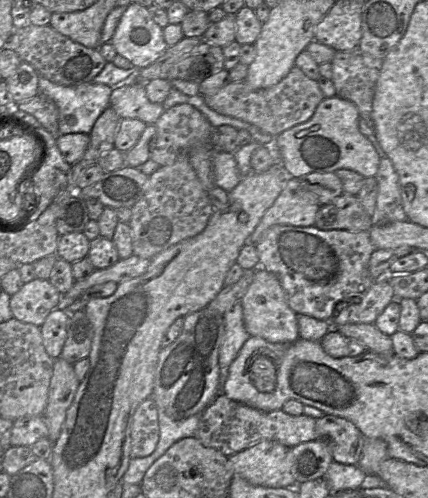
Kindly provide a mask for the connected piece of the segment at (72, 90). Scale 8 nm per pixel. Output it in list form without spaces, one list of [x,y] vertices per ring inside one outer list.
[[[107,62],[103,70],[93,79],[93,82],[78,86],[58,85],[39,76],[39,93],[52,99],[58,108],[58,135],[72,133],[84,133],[89,135],[96,120],[103,111],[109,107],[110,96],[113,90],[111,86],[128,78],[133,73],[134,69],[142,68],[133,67],[132,69],[122,69],[116,67],[112,62]]]

